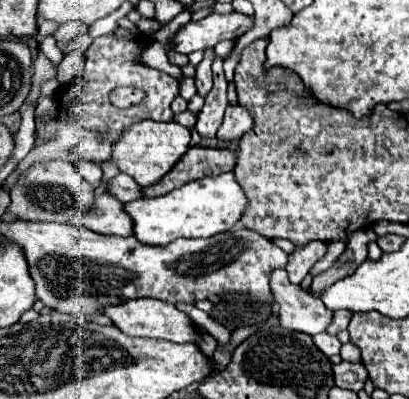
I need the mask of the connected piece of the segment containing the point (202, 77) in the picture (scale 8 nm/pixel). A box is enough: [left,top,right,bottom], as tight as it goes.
[196,50,214,98]

